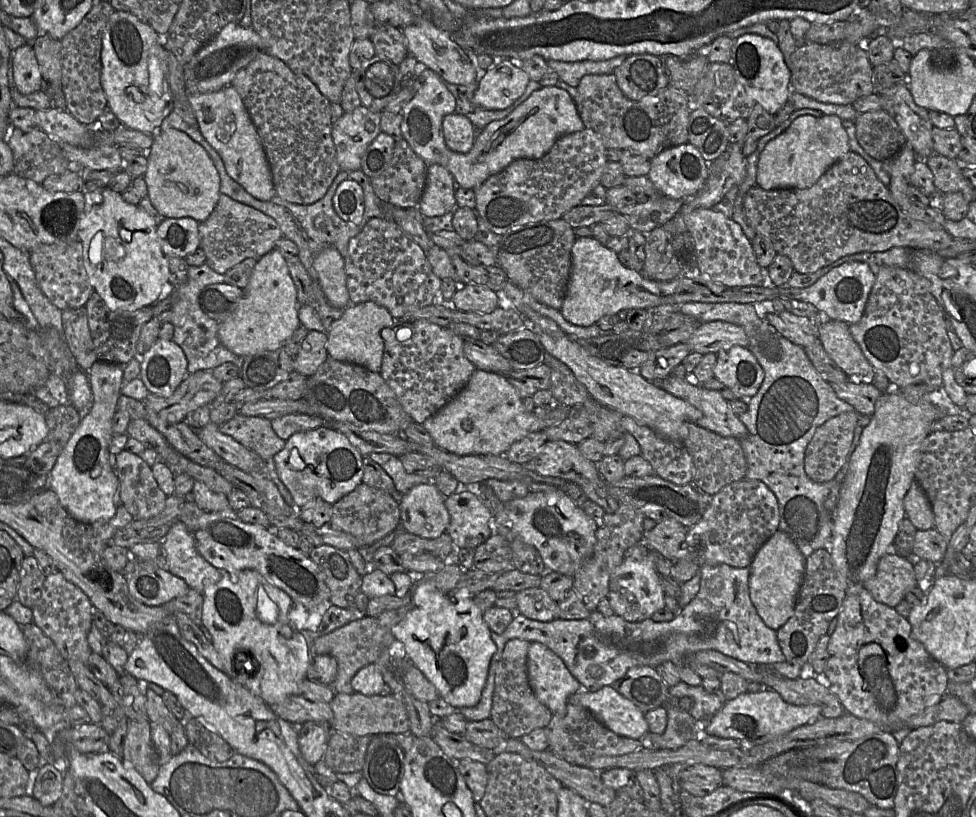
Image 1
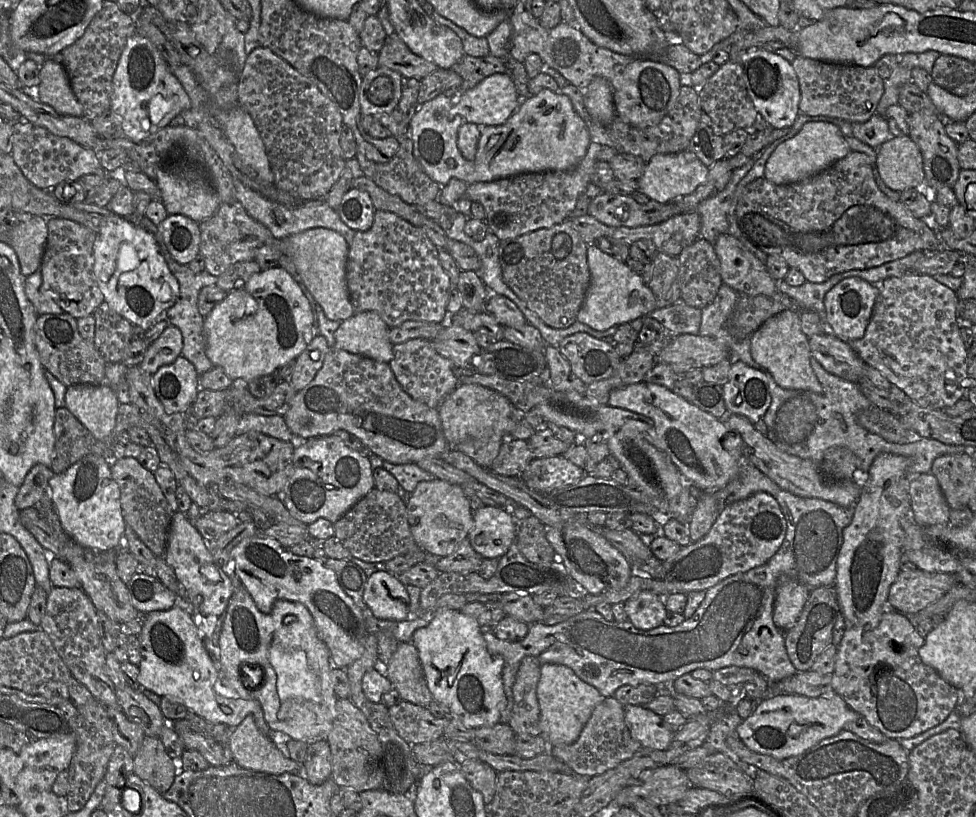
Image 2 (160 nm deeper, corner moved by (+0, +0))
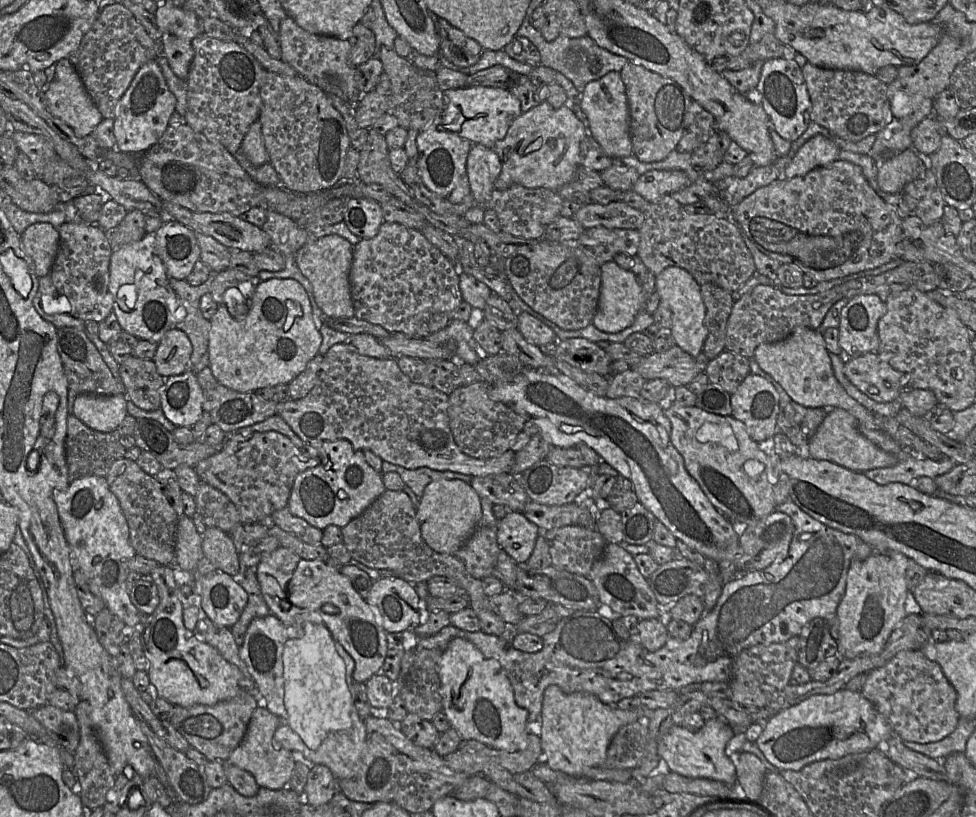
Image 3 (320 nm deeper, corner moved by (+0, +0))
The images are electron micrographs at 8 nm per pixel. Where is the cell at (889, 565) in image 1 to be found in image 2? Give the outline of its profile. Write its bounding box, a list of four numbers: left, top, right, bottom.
[888,569,959,615]

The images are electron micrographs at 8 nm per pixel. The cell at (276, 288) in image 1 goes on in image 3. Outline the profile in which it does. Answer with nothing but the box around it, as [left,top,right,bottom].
[209,279,322,393]

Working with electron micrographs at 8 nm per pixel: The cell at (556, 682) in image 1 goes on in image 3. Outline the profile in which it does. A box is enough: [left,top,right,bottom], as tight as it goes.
[540,686,650,776]

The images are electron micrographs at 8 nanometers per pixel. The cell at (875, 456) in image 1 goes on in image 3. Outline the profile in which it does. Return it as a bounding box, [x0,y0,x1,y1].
[837,552,912,658]

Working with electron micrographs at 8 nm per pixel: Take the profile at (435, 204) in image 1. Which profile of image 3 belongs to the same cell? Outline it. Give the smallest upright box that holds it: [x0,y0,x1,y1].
[467,144,501,206]

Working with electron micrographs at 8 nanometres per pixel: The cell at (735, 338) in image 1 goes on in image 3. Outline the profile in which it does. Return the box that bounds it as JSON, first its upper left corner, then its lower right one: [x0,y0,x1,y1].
[633,345,708,388]

